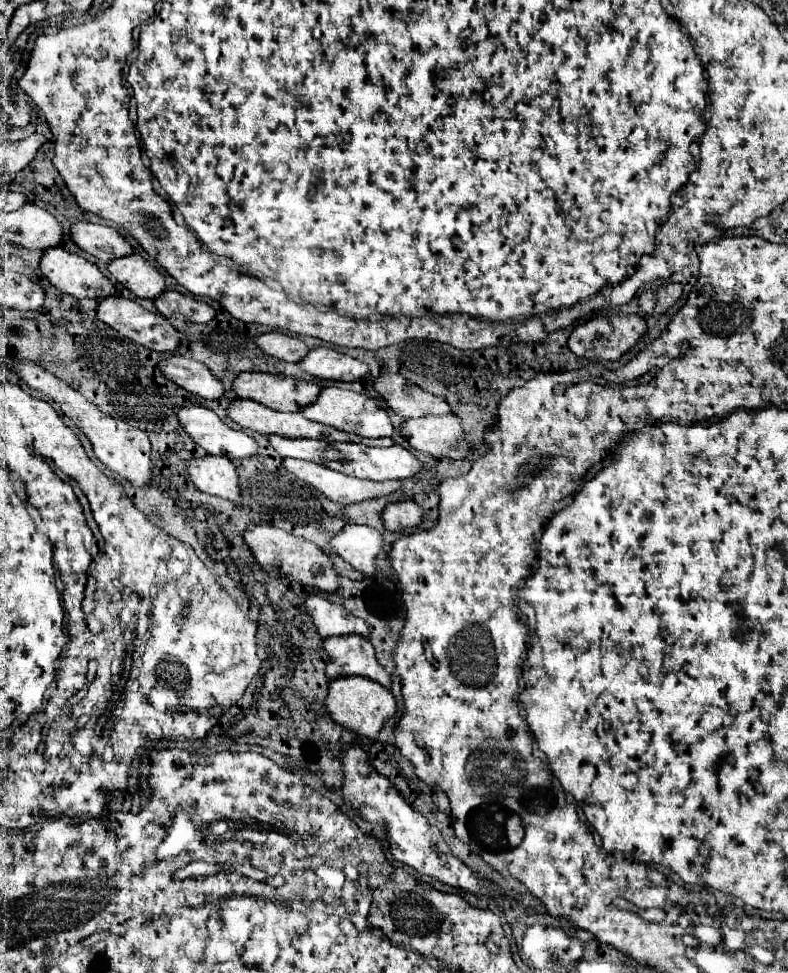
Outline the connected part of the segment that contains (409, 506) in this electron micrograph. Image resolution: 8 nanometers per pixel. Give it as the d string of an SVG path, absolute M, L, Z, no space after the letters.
M402 500L402 502L392 502L382 510L382 522L384 528L390 532L398 532L404 528L414 528L420 524L424 516L424 510L414 502L414 500Z

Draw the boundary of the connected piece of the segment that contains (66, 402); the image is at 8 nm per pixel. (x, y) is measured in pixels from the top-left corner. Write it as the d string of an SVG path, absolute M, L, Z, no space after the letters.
M18 362L16 366L18 376L32 388L38 392L44 392L46 396L50 396L56 404L60 404L60 410L66 418L70 418L92 442L94 446L94 454L98 456L98 460L112 472L116 472L118 476L122 476L128 484L132 484L134 488L148 488L152 482L152 466L150 466L150 440L148 436L130 426L124 420L114 420L106 414L100 414L100 410L88 402L80 392L72 390L66 382L62 382L60 378L52 376L50 372L46 372L44 368L36 366L34 362Z

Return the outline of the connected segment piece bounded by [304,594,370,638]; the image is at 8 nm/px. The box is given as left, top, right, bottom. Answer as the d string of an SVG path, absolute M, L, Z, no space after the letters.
M310 594L304 602L304 608L312 616L318 634L322 638L344 636L344 634L360 634L360 636L370 634L364 620L352 616L344 606L328 602L320 594Z

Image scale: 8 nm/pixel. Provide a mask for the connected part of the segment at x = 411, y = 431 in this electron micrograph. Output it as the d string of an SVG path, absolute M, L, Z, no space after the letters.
M456 414L444 416L426 416L404 420L402 436L414 450L426 452L436 458L466 458L470 446L464 440L464 430Z

